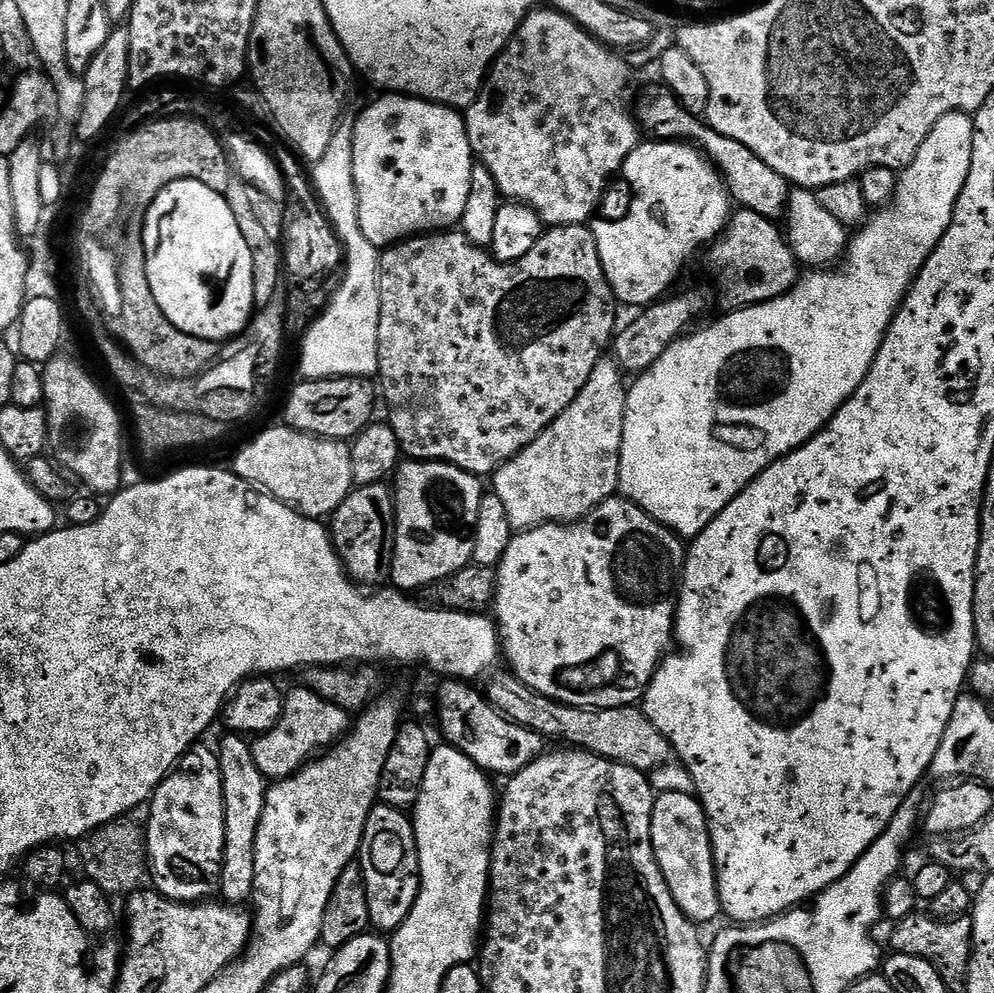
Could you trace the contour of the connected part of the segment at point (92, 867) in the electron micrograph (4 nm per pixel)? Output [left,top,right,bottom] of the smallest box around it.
[79,818,148,897]

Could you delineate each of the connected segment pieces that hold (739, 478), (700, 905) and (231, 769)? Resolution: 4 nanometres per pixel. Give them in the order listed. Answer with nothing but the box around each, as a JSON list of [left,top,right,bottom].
[[618,112,976,538],[652,791,722,926],[218,734,266,906]]

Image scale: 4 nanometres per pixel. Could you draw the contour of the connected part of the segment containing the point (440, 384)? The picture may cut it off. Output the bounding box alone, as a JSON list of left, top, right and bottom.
[378,224,618,478]

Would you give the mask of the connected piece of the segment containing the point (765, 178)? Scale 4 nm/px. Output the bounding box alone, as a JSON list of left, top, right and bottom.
[634,90,790,222]

